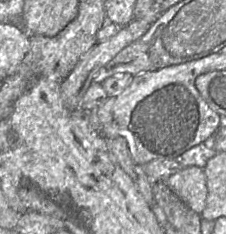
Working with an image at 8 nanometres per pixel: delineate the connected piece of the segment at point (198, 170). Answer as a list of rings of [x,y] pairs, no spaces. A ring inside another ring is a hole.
[[[198,166],[184,168],[164,182],[189,208],[199,214],[202,213],[208,195],[203,168]]]

